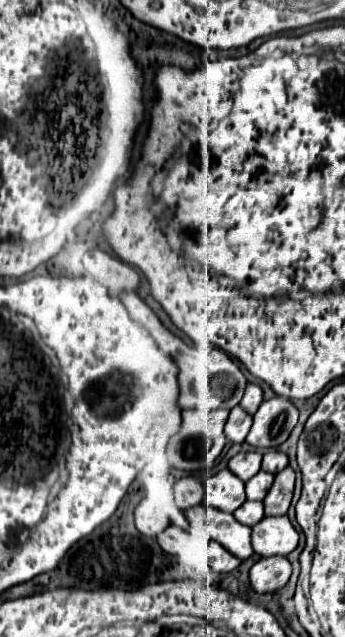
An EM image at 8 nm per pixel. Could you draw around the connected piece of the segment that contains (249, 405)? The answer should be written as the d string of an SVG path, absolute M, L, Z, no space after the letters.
M249 383L247 385L247 389L245 389L245 395L243 395L243 399L241 399L241 409L245 411L245 413L249 413L249 415L253 415L255 411L257 411L257 407L261 405L261 397L263 397L263 391L261 391L261 387L259 385L253 385L253 383Z

